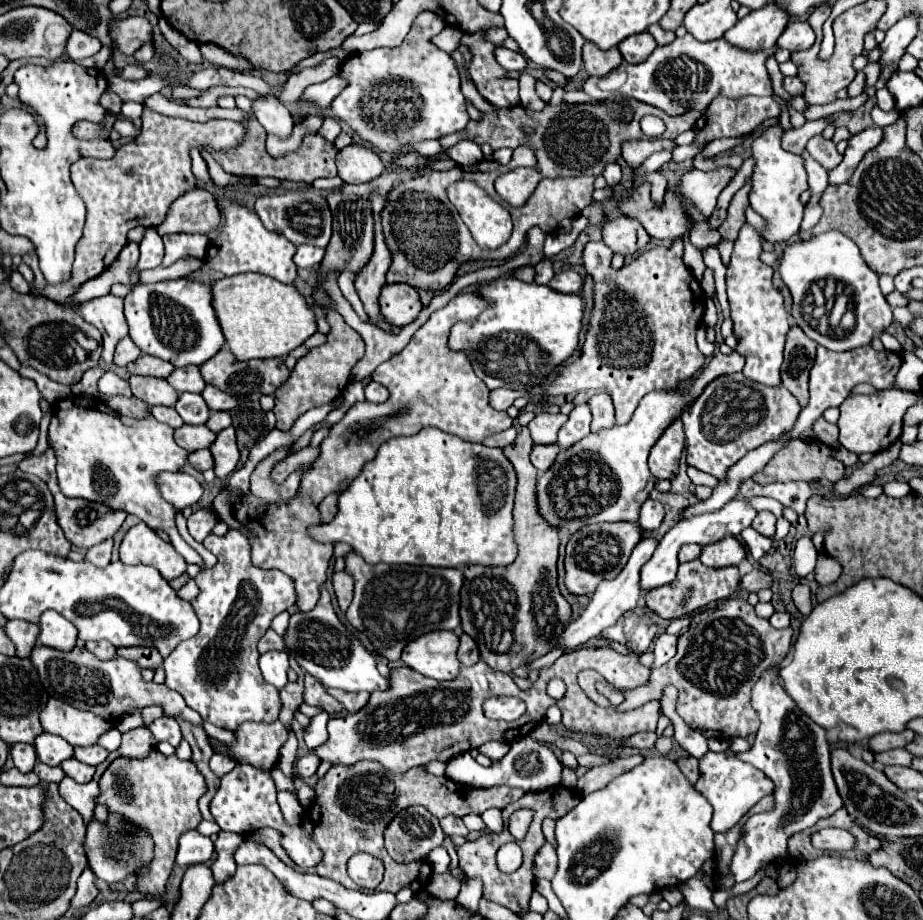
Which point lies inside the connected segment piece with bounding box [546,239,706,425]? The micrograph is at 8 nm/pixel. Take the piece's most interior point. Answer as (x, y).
(642, 337)

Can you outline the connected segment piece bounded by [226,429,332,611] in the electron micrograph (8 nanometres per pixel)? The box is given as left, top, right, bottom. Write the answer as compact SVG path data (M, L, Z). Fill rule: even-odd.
M296 429L270 431L262 441L258 441L250 449L250 455L248 455L248 461L244 463L244 467L234 471L228 477L226 487L232 491L232 511L234 511L236 519L258 535L258 539L250 539L252 563L262 569L280 569L286 575L290 575L296 583L296 593L298 593L296 605L300 611L308 611L316 605L316 601L320 597L320 585L326 579L326 569L328 569L328 563L332 557L332 545L316 543L306 533L308 525L320 523L318 509L312 505L312 501L300 499L300 497L292 497L290 501L266 505L266 503L256 501L256 497L252 497L248 491L250 475L252 475L254 467L260 463L260 457L268 457L272 451L276 451L280 447L288 447L288 441L296 441Z

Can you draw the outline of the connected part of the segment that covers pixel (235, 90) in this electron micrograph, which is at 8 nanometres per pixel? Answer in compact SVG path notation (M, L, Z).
M210 87L204 95L200 95L196 99L190 99L186 103L192 105L192 107L200 107L200 109L212 109L212 107L218 107L218 97L222 97L222 95L232 95L232 97L246 95L250 99L256 99L258 97L256 91L244 89L244 87Z

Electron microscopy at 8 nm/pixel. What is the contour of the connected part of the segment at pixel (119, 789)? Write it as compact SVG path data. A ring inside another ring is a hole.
M150 751L144 759L118 757L100 777L100 795L94 799L96 805L106 805L108 815L120 815L124 823L136 829L148 831L154 841L154 857L142 871L132 873L120 883L110 885L114 893L142 893L144 897L164 897L166 881L174 867L178 839L182 833L196 829L202 821L198 811L198 799L206 793L206 779L192 761L180 761L176 755L162 755Z

